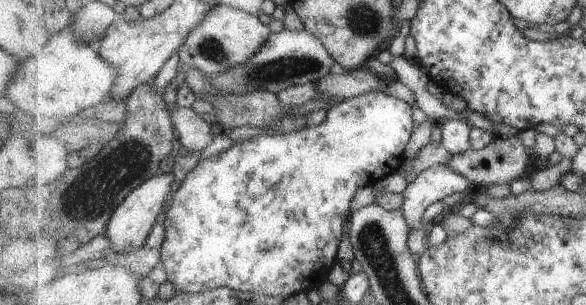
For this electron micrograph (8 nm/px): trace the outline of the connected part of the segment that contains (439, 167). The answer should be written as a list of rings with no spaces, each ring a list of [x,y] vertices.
[[[436,164],[424,170],[403,192],[406,202],[402,205],[402,212],[410,224],[410,232],[422,228],[426,230],[429,227],[426,223],[422,224],[428,206],[432,206],[438,200],[444,200],[450,194],[466,192],[470,188],[470,183],[471,181],[462,174],[443,164]]]

